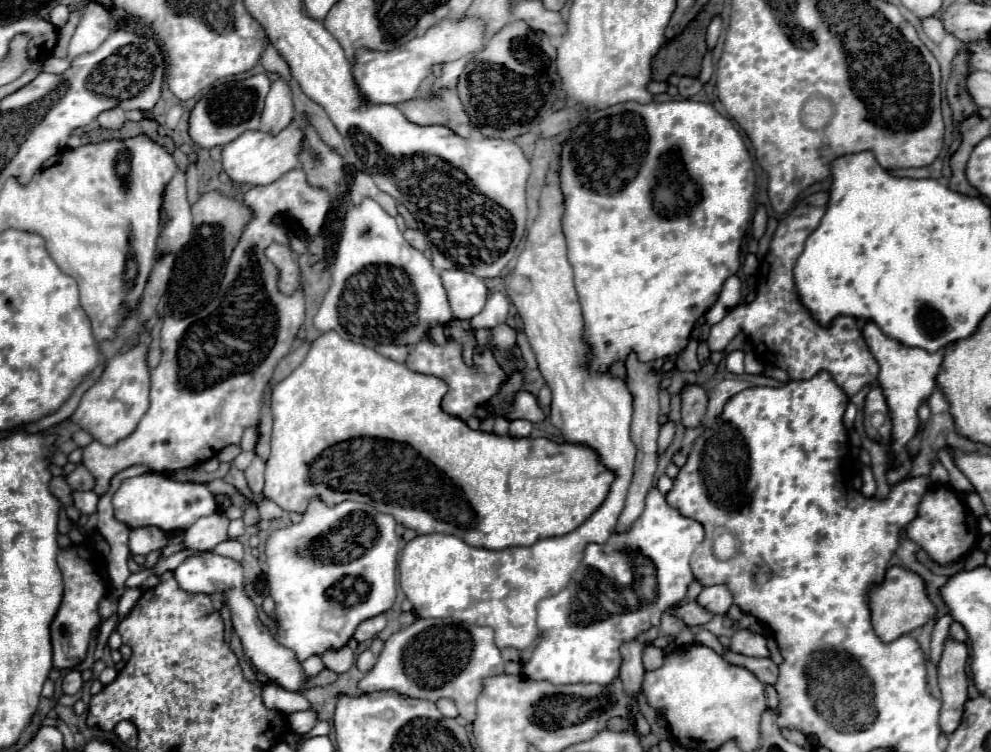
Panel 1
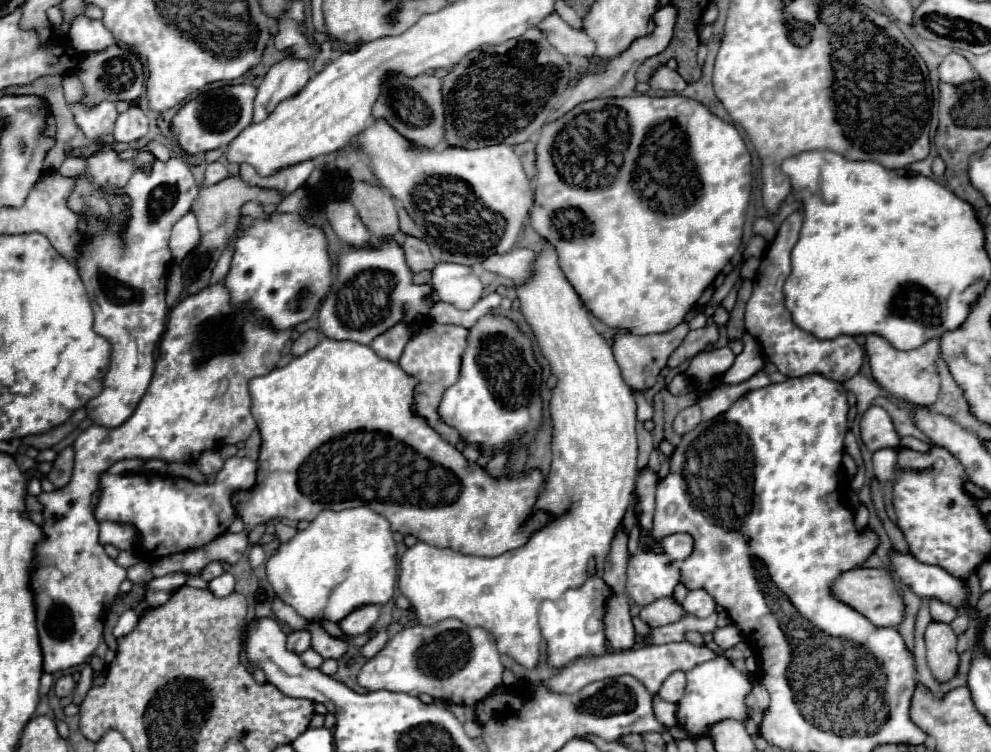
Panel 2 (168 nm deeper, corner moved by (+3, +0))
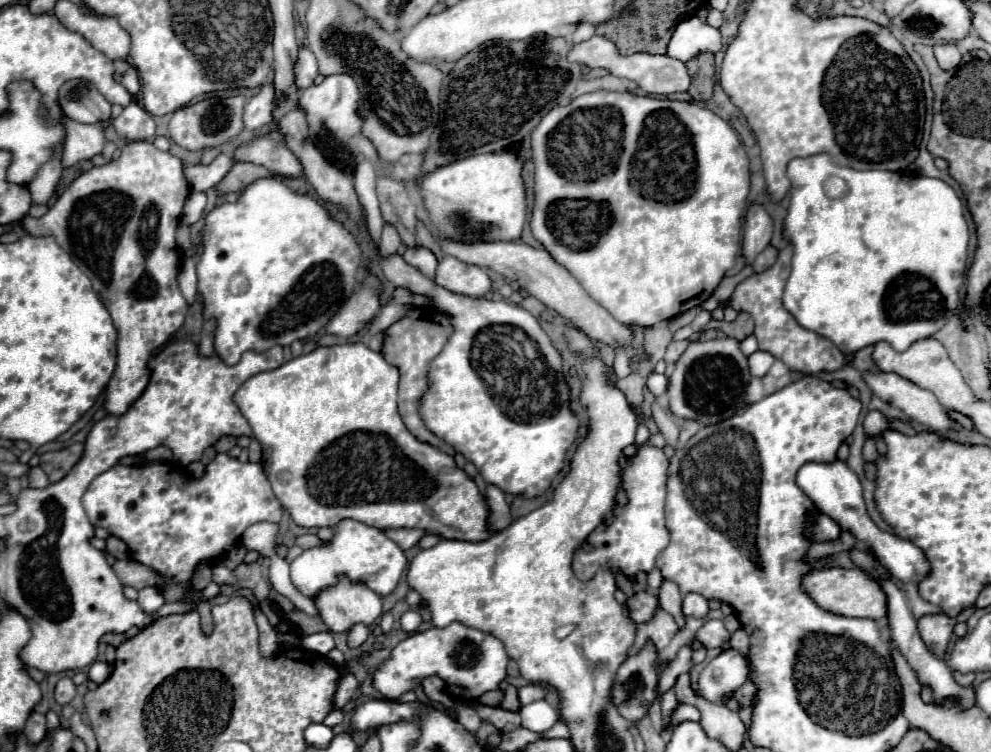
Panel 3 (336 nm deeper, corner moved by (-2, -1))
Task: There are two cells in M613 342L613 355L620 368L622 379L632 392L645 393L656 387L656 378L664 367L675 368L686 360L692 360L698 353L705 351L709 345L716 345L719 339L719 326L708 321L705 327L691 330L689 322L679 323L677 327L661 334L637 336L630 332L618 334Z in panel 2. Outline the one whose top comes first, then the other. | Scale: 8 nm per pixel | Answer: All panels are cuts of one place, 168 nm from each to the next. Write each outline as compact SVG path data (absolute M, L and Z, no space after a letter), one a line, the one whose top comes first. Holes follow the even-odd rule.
M689 322L679 323L677 327L661 334L647 334L646 336L637 336L630 332L618 334L613 342L613 355L620 368L622 379L624 379L628 388L632 392L645 393L649 389L656 387L656 378L661 375L660 371L667 366L670 354L682 343L686 334L691 331Z
M708 321L705 327L691 330L682 343L670 354L667 367L675 368L686 360L692 360L698 353L705 351L709 345L716 345L719 339L719 326Z

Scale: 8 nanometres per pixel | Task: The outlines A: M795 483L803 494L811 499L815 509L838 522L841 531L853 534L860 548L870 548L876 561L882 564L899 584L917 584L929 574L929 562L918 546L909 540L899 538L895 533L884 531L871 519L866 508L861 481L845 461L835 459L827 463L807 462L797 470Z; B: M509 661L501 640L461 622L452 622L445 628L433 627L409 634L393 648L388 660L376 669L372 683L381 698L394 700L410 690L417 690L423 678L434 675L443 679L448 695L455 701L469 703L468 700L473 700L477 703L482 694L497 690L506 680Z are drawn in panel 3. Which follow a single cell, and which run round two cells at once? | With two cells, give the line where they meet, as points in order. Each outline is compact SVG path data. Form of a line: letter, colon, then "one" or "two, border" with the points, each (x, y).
A: one
B: one

